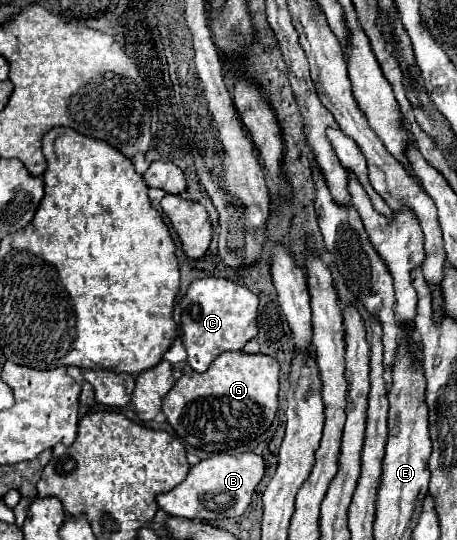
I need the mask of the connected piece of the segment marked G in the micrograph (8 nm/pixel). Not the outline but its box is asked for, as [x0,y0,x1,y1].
[164,351,280,453]

